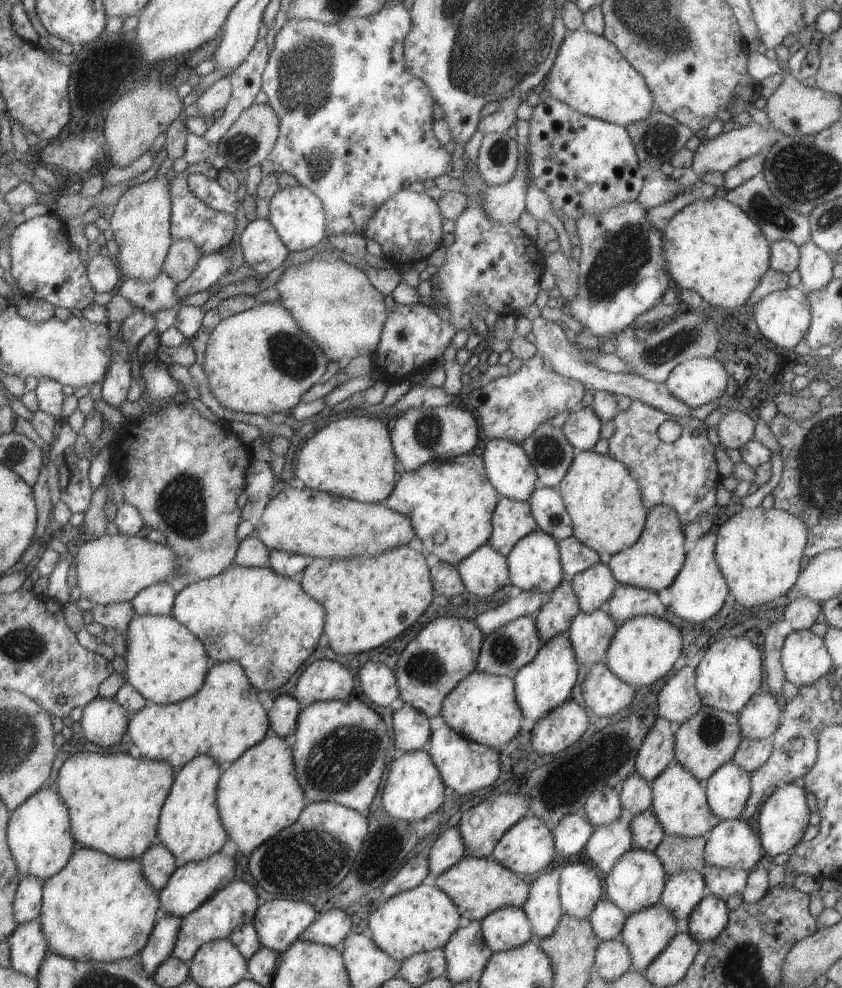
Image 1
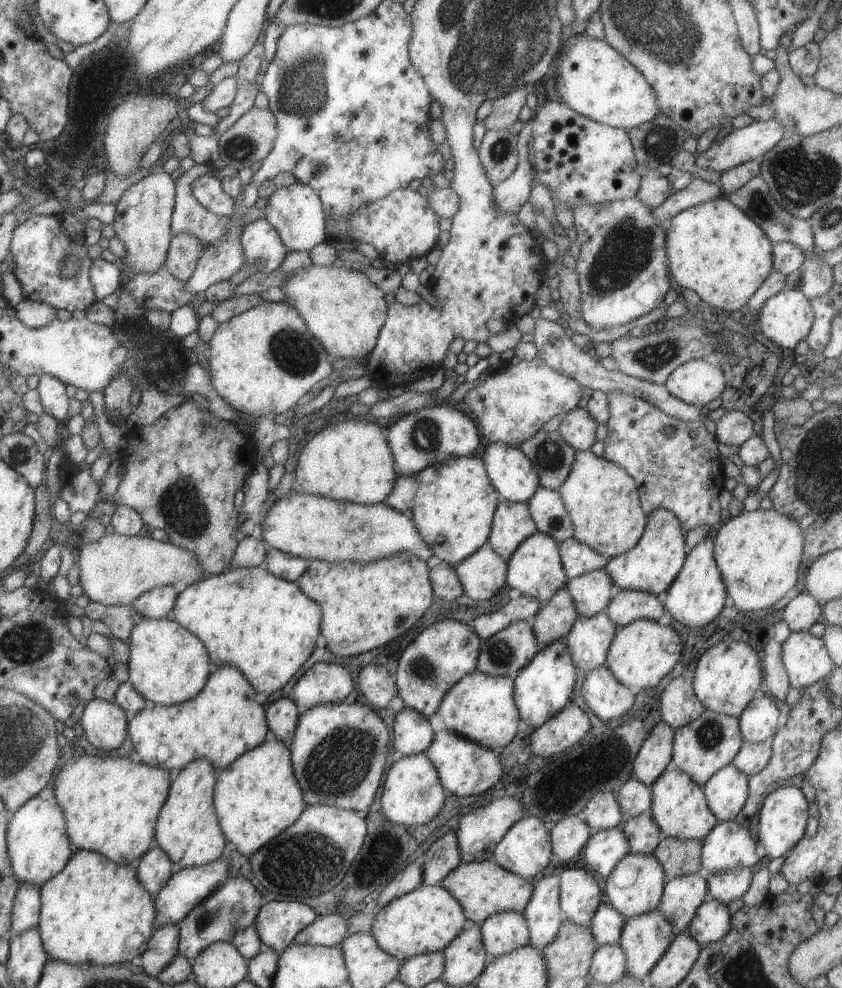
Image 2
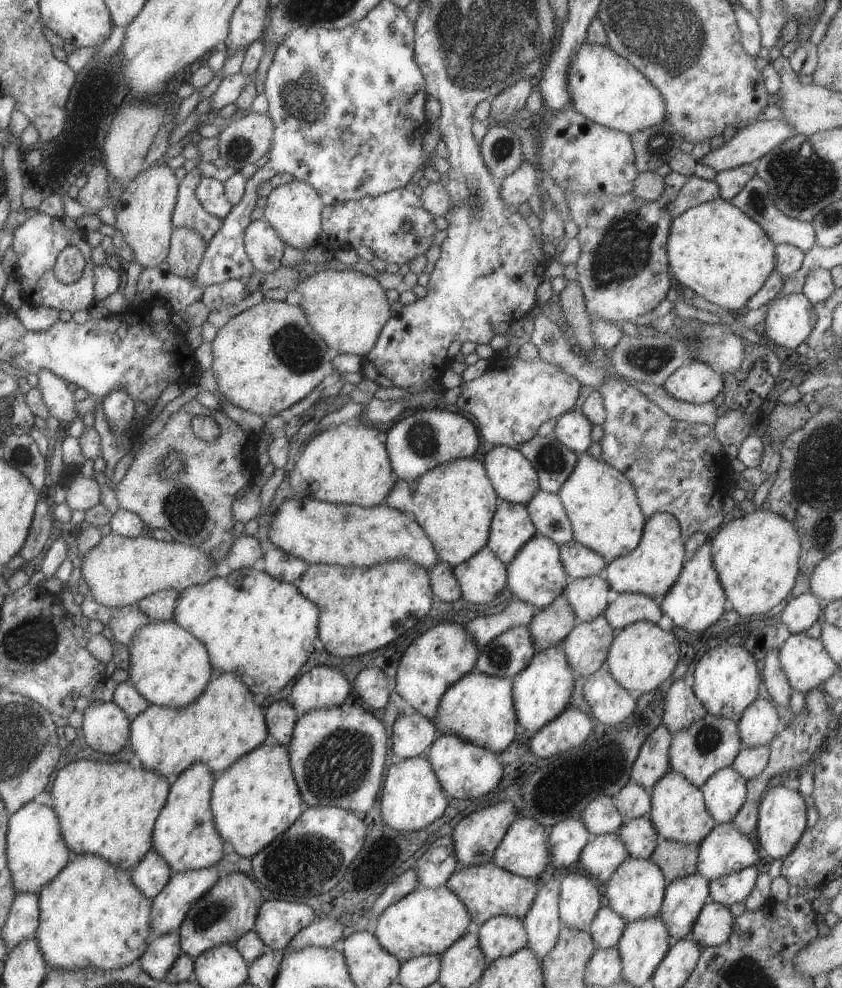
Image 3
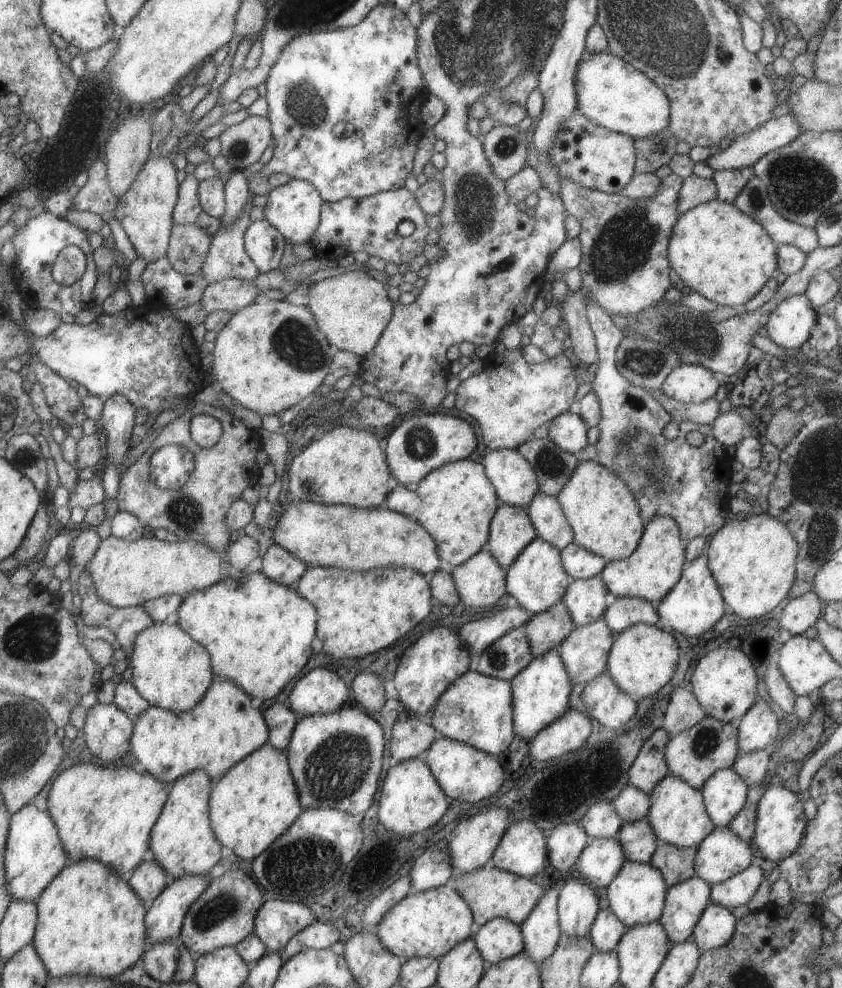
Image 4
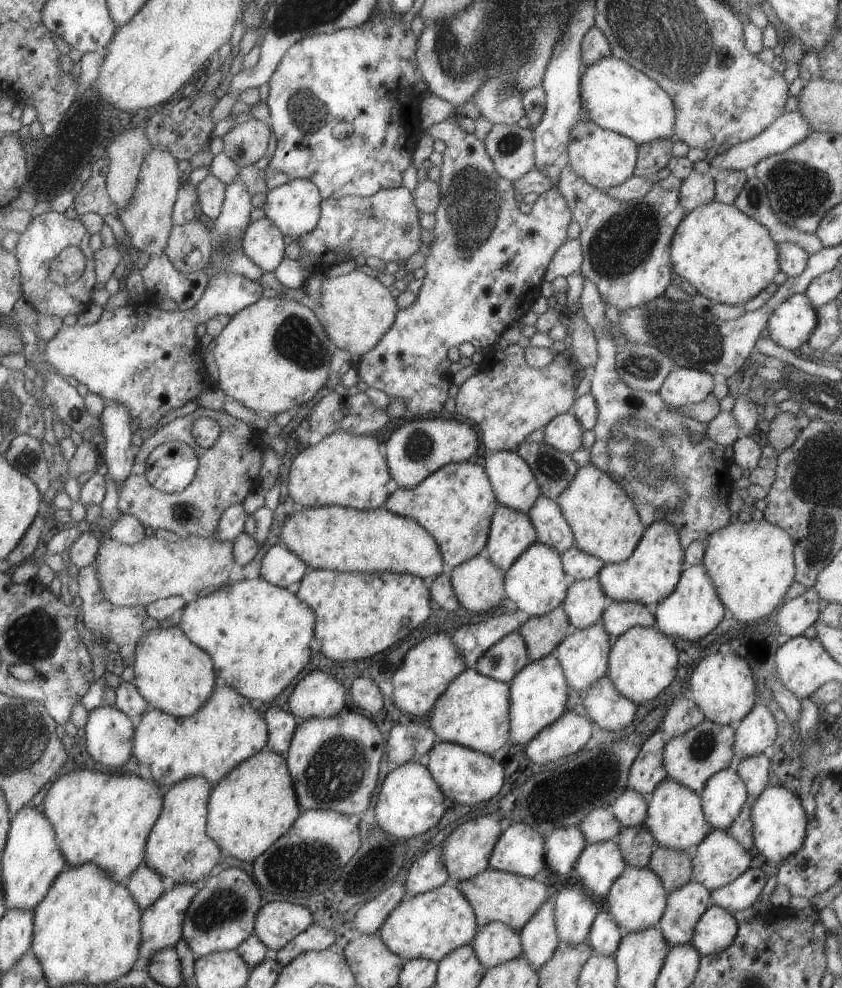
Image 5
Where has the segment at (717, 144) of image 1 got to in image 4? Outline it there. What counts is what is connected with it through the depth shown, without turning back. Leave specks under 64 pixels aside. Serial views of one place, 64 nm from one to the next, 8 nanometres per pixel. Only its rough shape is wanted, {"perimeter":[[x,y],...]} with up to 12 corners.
{"perimeter":[[787,113],[737,136],[705,162],[714,171],[753,166],[799,136]]}

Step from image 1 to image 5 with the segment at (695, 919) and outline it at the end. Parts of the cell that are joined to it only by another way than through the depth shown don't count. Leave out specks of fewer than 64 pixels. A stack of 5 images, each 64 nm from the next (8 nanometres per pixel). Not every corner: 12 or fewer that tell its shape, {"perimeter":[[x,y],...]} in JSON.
{"perimeter":[[711,905],[695,924],[691,944],[700,956],[731,944],[732,913]]}

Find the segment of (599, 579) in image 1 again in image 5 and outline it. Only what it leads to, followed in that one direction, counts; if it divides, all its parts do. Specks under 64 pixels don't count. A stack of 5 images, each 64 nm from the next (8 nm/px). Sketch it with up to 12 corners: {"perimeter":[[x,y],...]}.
{"perimeter":[[597,576],[574,581],[561,604],[569,624],[601,622],[605,594]]}

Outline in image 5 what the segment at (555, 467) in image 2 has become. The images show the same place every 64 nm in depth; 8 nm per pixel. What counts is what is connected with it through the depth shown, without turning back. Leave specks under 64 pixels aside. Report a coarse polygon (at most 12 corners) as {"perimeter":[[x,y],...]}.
{"perimeter":[[545,442],[515,450],[531,468],[540,494],[553,501],[577,472],[569,454]]}

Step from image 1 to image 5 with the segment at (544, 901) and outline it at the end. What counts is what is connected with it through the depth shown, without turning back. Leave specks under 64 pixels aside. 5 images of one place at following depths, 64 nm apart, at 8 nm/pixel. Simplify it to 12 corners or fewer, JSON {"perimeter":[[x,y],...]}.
{"perimeter":[[555,897],[519,930],[520,956],[535,971],[558,945]]}

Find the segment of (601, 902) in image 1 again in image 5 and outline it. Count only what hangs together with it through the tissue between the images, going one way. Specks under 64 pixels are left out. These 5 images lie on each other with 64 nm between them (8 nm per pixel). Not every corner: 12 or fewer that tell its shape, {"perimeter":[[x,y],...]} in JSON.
{"perimeter":[[600,908],[586,943],[594,954],[612,956],[625,934]]}

